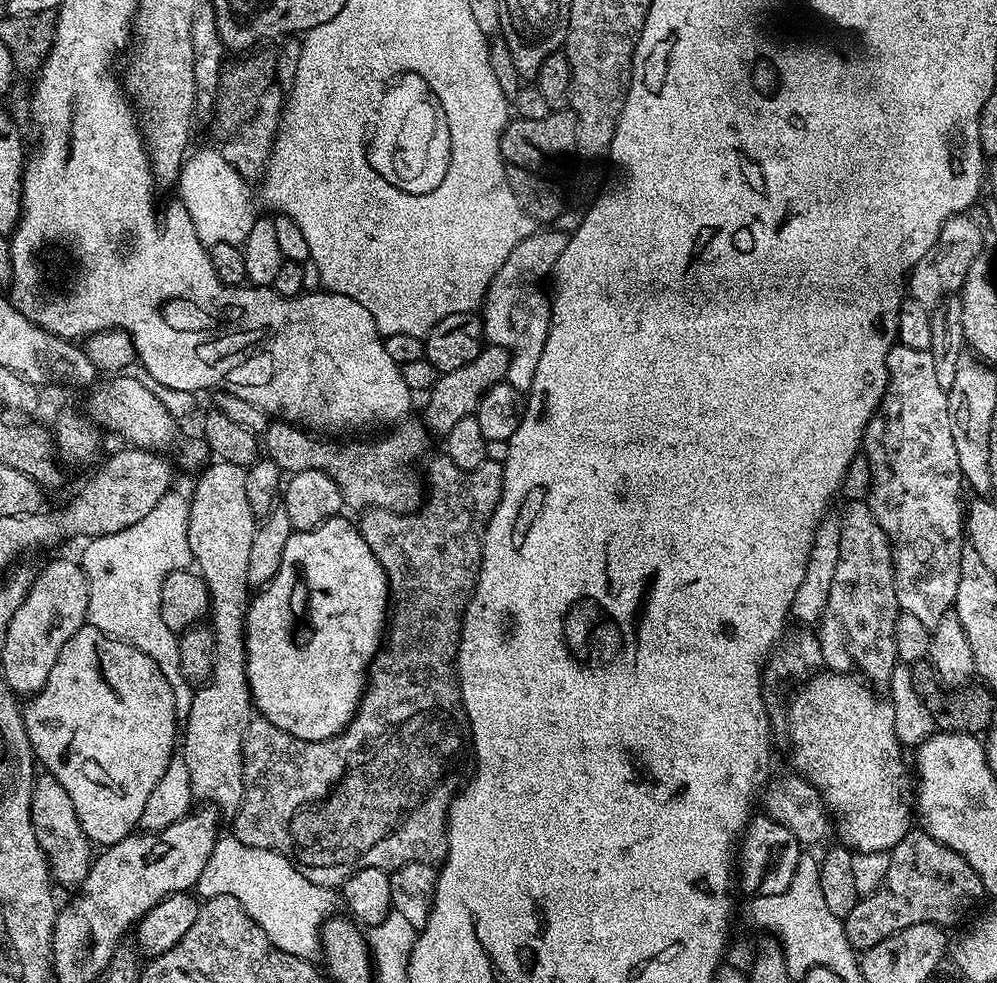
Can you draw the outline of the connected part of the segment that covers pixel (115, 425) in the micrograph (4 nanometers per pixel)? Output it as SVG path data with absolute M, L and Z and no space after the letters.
M120 374L109 384L93 387L91 389L92 397L88 400L87 415L101 429L109 428L112 432L117 432L131 447L147 448L149 450L168 450L176 440L177 417L172 416L162 406L162 402L156 396L155 391L143 379L135 380L129 374Z

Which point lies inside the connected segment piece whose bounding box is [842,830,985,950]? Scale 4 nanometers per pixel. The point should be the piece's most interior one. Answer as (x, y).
(927, 883)

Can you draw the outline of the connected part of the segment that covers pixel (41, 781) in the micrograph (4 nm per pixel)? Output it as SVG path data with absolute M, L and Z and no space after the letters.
M51 774L37 775L32 785L32 825L40 843L40 849L48 860L50 875L57 885L75 889L84 881L88 867L94 859L94 848L76 817L70 794Z

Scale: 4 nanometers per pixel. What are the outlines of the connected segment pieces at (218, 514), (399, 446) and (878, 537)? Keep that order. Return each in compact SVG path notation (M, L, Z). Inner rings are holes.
M212 462L200 474L196 480L196 489L190 493L188 501L188 536L195 567L208 587L208 612L210 620L212 616L210 627L214 634L214 666L211 676L193 691L190 714L182 724L182 758L186 762L186 770L190 770L193 797L205 805L215 806L221 813L224 811L228 818L232 818L235 817L244 797L242 746L246 730L254 718L252 688L248 685L248 651L244 634L250 603L246 566L250 566L250 545L254 542L258 517L250 506L250 498L246 498L245 469L237 464Z
M409 419L407 422L400 422L385 434L381 440L352 440L349 444L331 444L331 439L321 439L319 435L311 431L303 430L297 425L287 421L274 420L269 423L267 430L262 434L262 446L266 448L267 459L275 462L283 473L292 475L301 473L302 470L322 470L334 478L338 490L342 494L345 505L351 504L367 510L370 508L385 508L391 512L415 512L422 500L420 488L404 473L404 467L412 464L428 448L428 432L418 421Z
M854 500L845 505L844 516L839 517L838 570L834 573L834 586L830 588L824 617L818 625L822 658L833 672L848 674L859 670L869 681L887 685L898 663L896 637L902 619L896 597L892 544L882 526L878 526L871 503Z

